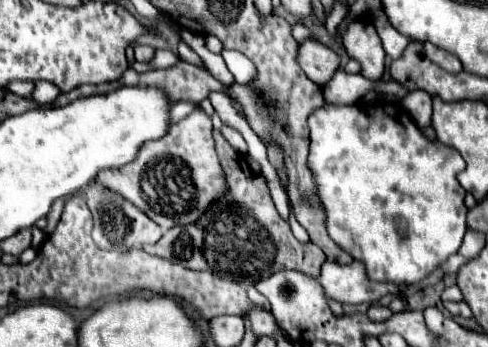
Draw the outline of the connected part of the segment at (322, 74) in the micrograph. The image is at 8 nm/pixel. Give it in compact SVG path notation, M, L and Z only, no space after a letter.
M309 38L299 42L297 62L305 70L305 74L319 86L325 86L333 72L339 68L339 56L331 48Z

